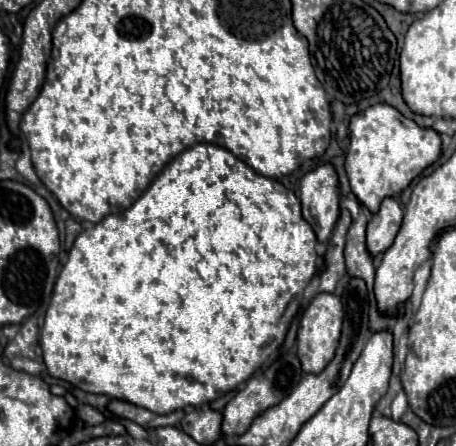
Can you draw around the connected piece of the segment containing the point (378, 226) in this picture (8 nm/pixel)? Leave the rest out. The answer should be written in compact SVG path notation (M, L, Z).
M386 198L366 230L366 248L376 258L392 246L402 224L402 208L396 198Z

